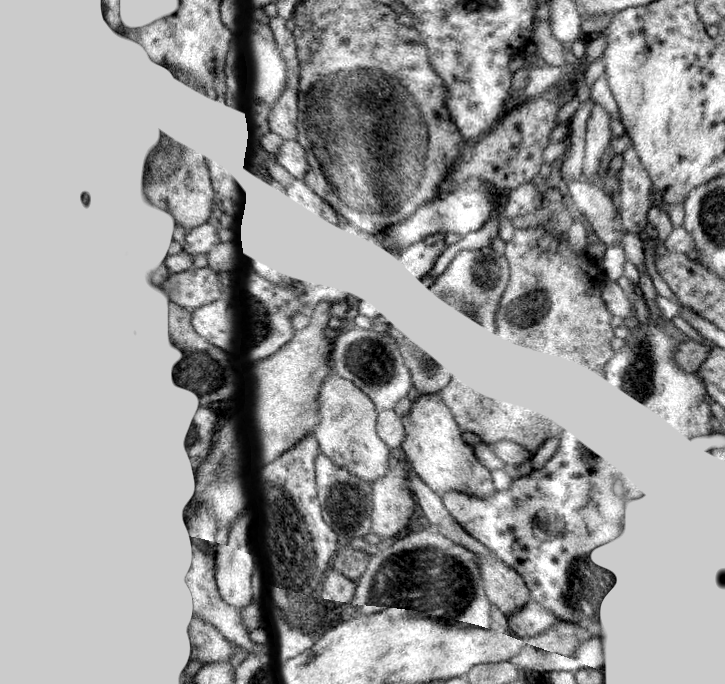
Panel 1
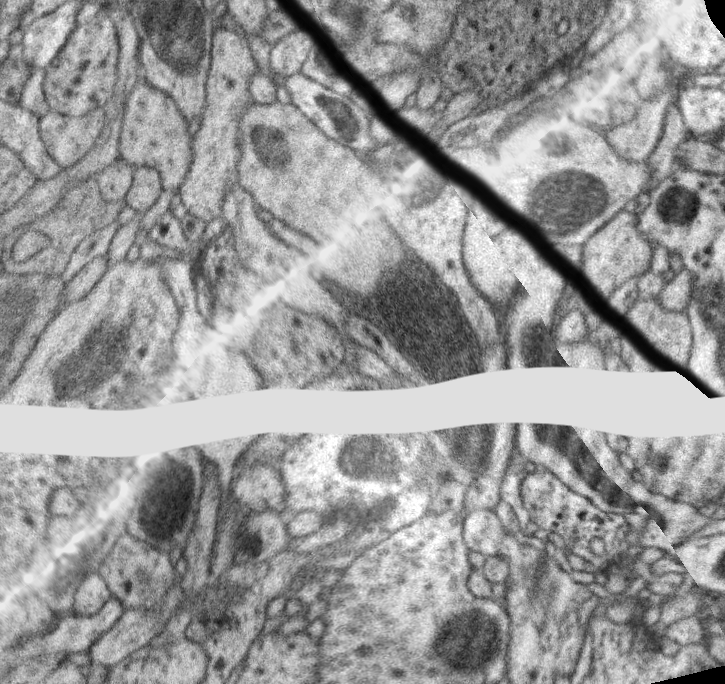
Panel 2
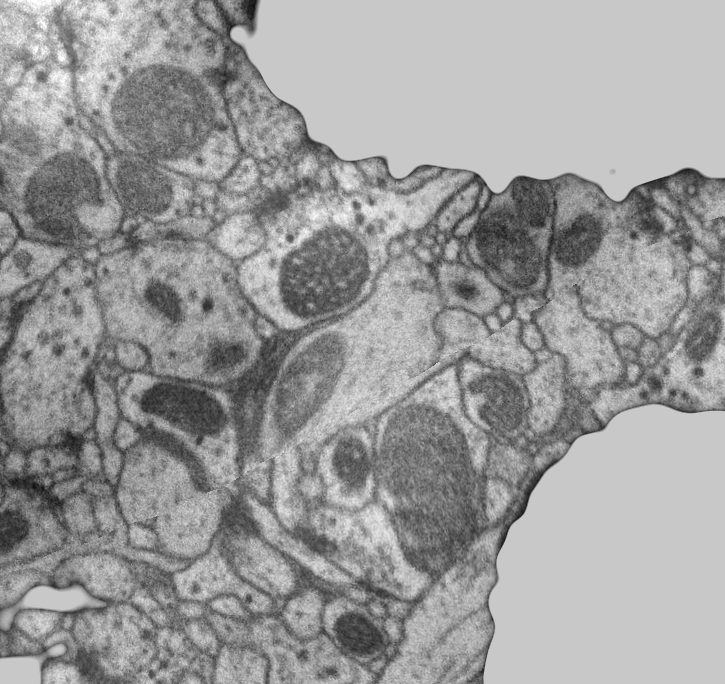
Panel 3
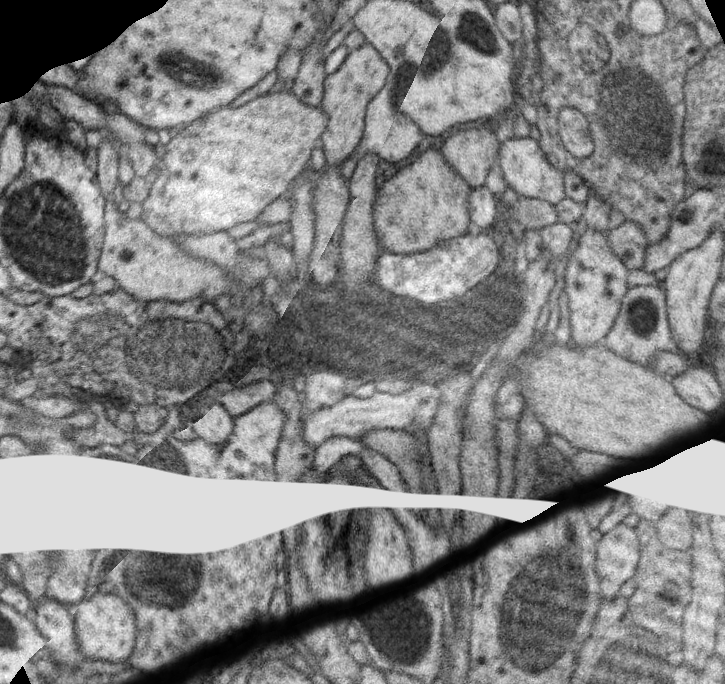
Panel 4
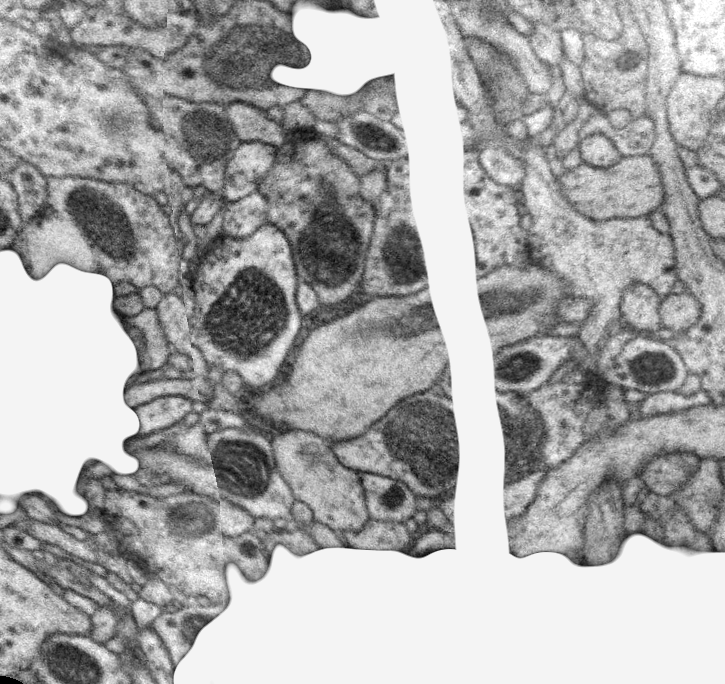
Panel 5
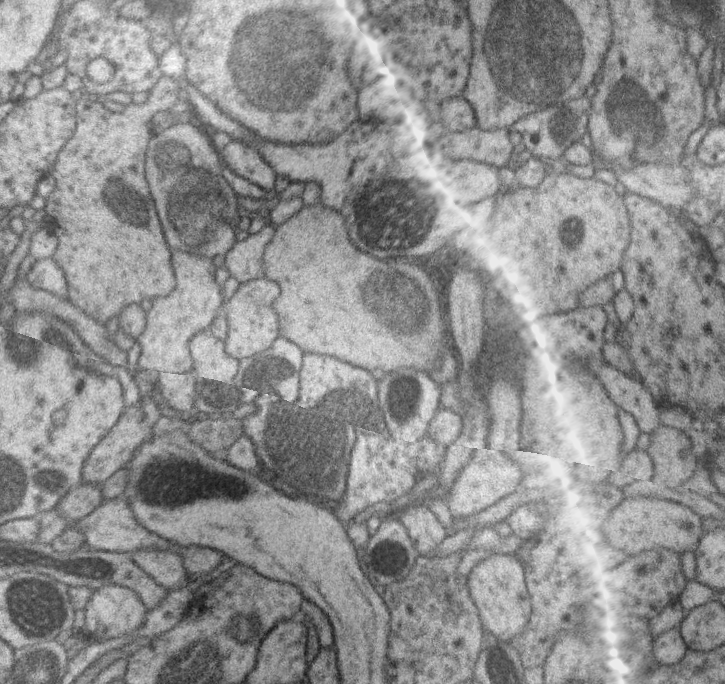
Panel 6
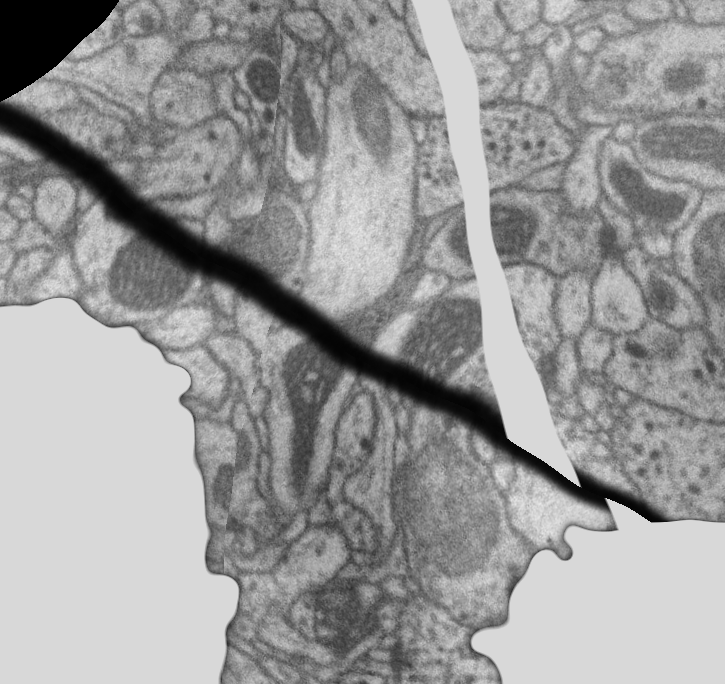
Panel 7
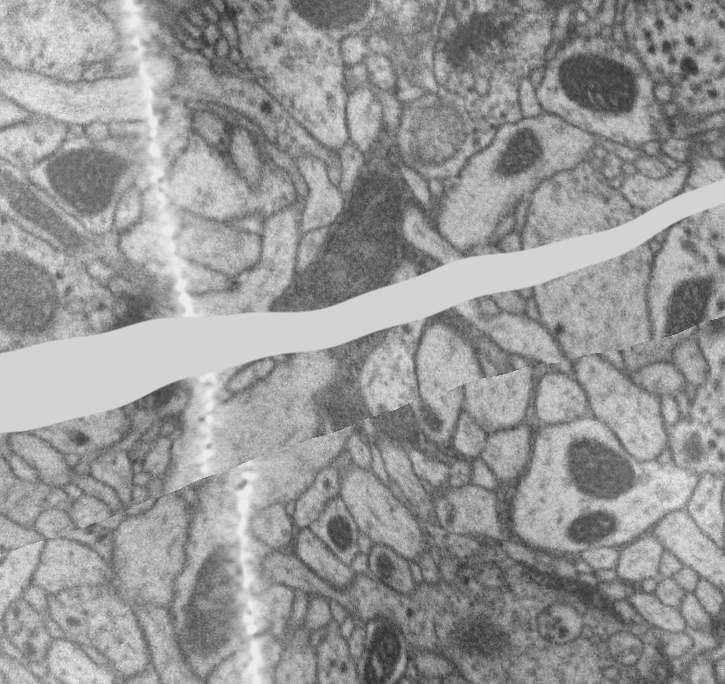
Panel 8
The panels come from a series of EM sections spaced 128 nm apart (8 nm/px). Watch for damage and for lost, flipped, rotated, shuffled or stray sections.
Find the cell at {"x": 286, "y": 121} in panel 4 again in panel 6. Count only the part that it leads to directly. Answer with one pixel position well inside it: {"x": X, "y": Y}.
{"x": 111, "y": 248}

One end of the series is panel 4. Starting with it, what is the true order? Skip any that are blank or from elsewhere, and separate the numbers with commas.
4, 8, 2, 7, 5, 1, 3, 6

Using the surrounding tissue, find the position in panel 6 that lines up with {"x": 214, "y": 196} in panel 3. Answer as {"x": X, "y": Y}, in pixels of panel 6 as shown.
{"x": 504, "y": 139}

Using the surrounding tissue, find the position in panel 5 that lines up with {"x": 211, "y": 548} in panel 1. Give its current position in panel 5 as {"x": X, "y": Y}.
{"x": 545, "y": 280}

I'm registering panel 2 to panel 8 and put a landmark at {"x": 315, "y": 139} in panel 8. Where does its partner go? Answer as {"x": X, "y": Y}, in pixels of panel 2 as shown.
{"x": 426, "y": 511}

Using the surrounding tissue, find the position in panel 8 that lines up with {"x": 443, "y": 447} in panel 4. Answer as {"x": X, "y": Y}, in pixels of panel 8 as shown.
{"x": 224, "y": 282}

